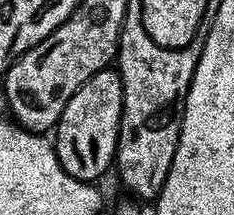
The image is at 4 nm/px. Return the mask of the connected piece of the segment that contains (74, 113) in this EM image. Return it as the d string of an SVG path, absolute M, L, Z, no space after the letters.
M113 67L101 69L67 99L67 107L63 107L63 115L55 126L57 158L67 175L93 183L111 169L117 156L122 111L121 75Z

